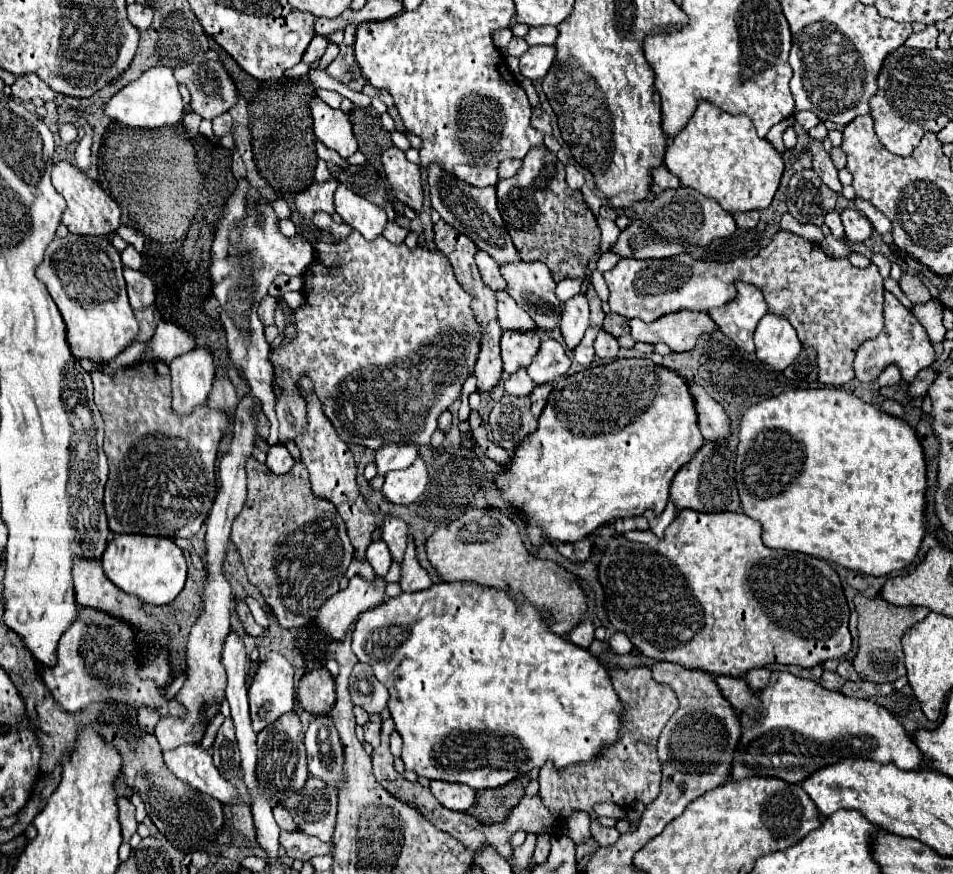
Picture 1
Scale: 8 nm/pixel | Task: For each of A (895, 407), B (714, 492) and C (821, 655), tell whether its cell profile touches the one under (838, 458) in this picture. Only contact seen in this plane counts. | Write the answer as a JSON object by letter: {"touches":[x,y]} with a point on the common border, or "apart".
{"A":{"touches":[887,412]},"B":{"touches":[736,485]},"C":{"touches":[781,548]}}

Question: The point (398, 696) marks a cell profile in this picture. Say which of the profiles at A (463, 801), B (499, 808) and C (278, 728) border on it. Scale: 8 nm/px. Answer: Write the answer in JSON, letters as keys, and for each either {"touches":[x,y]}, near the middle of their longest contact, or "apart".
{"A":{"touches":[455,782]},"B":{"touches":[503,784]},"C":"apart"}

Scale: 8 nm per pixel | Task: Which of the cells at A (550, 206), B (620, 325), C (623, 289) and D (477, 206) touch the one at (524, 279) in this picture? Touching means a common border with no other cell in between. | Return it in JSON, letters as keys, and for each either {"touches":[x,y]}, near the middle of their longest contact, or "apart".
{"A":{"touches":[545,265]},"B":"apart","C":"apart","D":{"touches":[510,263]}}

